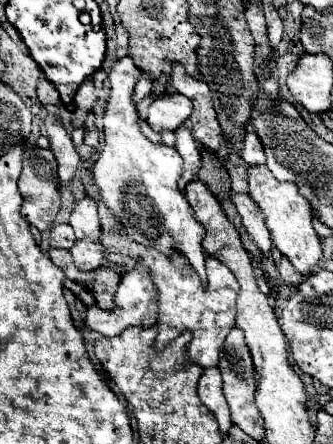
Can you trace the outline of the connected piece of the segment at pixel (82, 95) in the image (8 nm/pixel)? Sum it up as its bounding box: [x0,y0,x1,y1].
[74,80,96,126]

